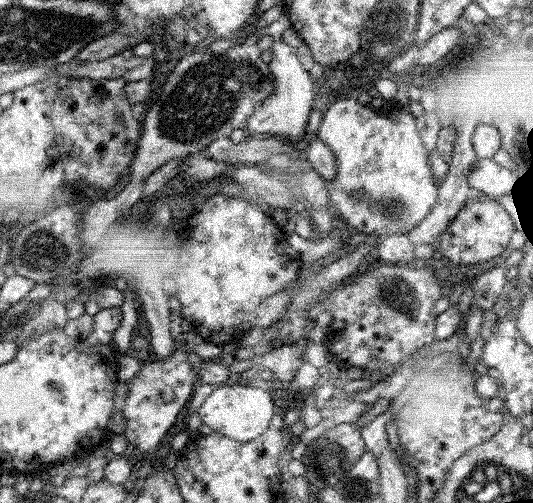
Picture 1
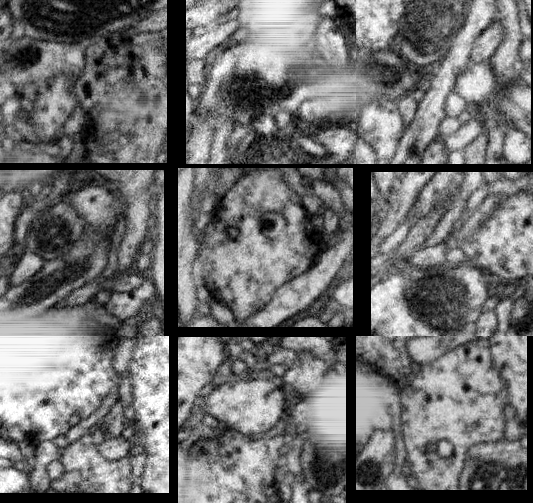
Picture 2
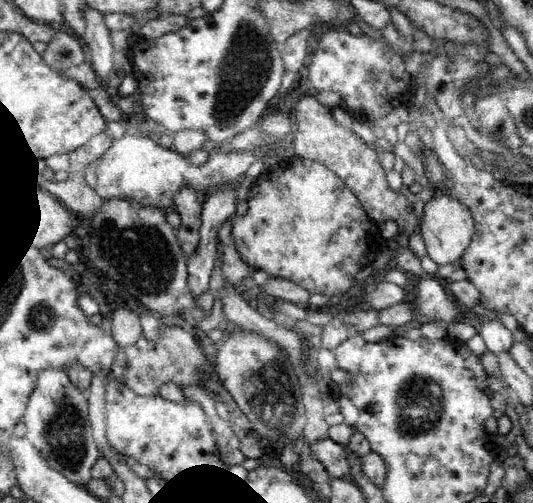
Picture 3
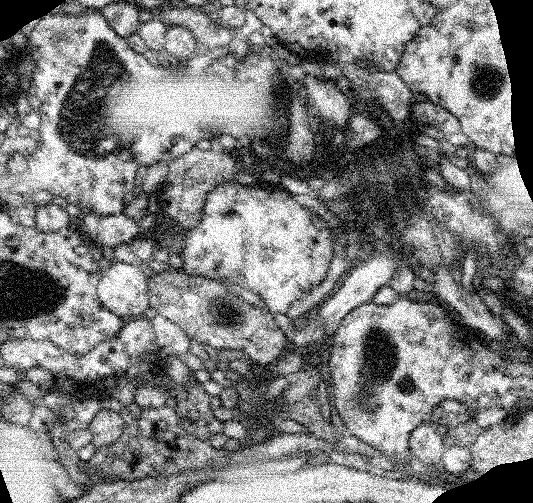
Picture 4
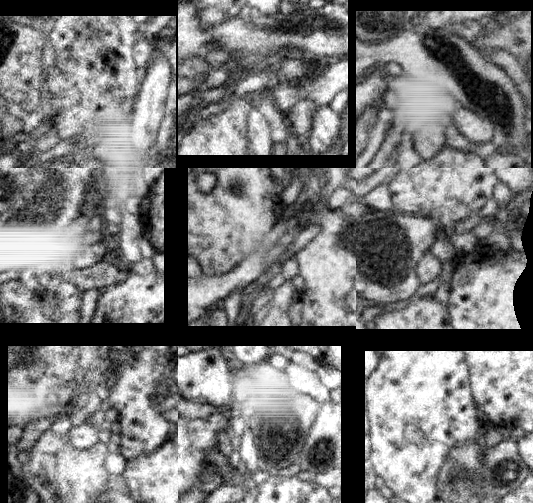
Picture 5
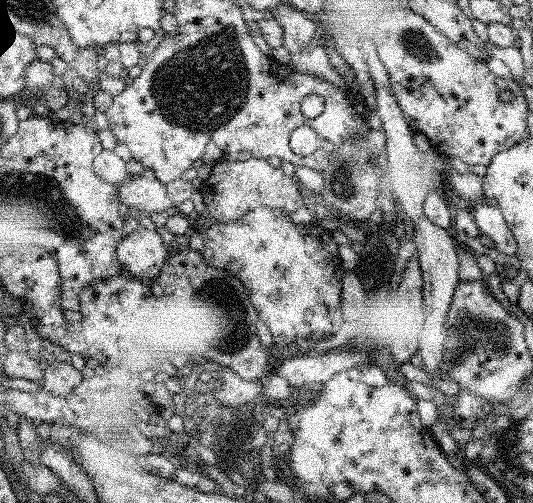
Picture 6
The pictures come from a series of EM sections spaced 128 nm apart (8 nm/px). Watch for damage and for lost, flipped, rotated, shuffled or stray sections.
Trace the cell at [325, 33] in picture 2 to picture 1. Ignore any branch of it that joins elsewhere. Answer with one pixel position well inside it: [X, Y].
[286, 114]

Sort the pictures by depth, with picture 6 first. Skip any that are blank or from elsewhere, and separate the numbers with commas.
6, 4, 3, 1, 2, 5

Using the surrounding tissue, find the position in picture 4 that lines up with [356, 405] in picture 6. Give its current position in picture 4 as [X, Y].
[381, 337]

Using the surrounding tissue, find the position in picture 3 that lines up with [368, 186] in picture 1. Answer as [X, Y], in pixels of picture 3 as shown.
[225, 90]

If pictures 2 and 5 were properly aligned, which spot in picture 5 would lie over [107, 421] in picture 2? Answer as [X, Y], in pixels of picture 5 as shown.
[84, 408]

